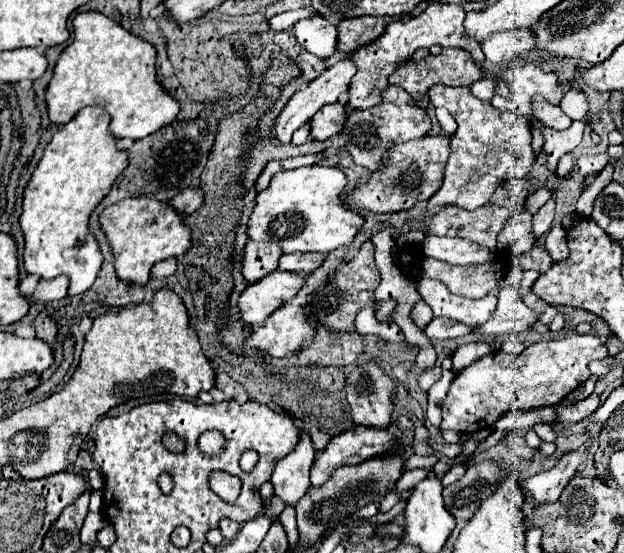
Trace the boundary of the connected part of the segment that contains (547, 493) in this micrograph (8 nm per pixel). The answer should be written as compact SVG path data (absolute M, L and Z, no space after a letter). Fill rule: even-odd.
M570 450L560 458L560 462L552 470L540 472L540 474L534 474L532 478L528 478L522 484L522 488L524 488L524 492L532 494L532 498L534 498L532 508L536 504L542 504L542 502L558 500L562 490L566 488L566 484L576 476L578 466L582 462L584 462L584 454Z

